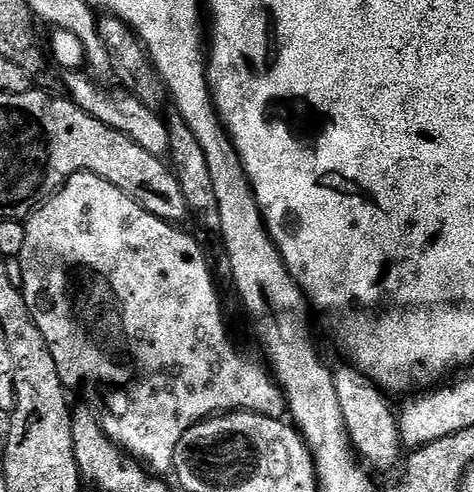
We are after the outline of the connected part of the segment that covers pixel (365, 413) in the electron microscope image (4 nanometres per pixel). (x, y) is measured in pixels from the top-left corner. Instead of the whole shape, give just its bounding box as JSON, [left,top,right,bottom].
[333,367,404,470]

